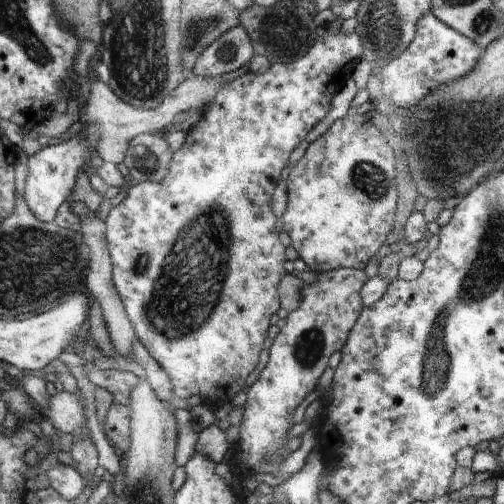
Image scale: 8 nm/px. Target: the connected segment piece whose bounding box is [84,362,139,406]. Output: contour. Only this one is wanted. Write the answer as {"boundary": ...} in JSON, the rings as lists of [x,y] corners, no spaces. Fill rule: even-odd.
{"boundary":[[[84,362],[84,370],[92,384],[106,388],[114,396],[114,403],[128,406],[130,390],[138,384],[138,376],[129,371],[98,370],[91,362]]]}

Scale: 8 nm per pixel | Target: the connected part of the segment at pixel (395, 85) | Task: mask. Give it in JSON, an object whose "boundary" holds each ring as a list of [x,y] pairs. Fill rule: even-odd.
{"boundary":[[[432,13],[426,14],[422,16],[422,20],[418,20],[417,35],[414,36],[413,43],[406,48],[406,52],[382,66],[382,92],[398,110],[407,110],[416,104],[422,104],[426,96],[434,94],[444,84],[456,82],[472,74],[478,60],[482,58],[482,52],[484,50],[478,48],[478,44],[474,44],[469,37],[462,36],[462,33],[450,28]]]}

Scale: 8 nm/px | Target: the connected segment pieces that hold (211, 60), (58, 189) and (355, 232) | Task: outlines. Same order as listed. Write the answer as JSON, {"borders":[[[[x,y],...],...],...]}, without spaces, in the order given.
{"borders":[[[[240,25],[232,27],[221,34],[204,52],[198,56],[196,66],[192,66],[192,74],[213,78],[236,72],[246,66],[253,57],[254,50]]],[[[87,126],[86,140],[82,134],[72,135],[60,142],[53,142],[50,145],[43,146],[37,153],[28,158],[28,174],[24,190],[26,204],[29,205],[30,212],[38,220],[46,223],[52,223],[56,218],[56,212],[60,206],[70,199],[73,195],[74,186],[78,172],[84,171],[84,164],[89,164],[88,155],[90,148],[96,148],[96,140],[100,136],[96,126]]],[[[351,111],[344,118],[336,120],[334,124],[326,130],[326,134],[322,134],[320,138],[316,138],[314,142],[311,142],[304,152],[296,166],[292,166],[288,171],[286,186],[288,186],[288,204],[285,212],[282,214],[282,228],[286,231],[286,234],[290,236],[291,245],[294,250],[298,252],[299,258],[302,258],[307,264],[307,268],[310,271],[320,272],[328,271],[340,268],[352,268],[363,270],[366,268],[366,264],[370,262],[370,258],[378,252],[378,248],[386,242],[388,234],[392,232],[392,218],[396,220],[396,160],[394,160],[394,154],[392,150],[388,148],[388,144],[384,144],[378,136],[374,136],[374,132],[370,132],[368,128],[370,126],[370,120],[366,120],[364,115],[358,115]]]]}

